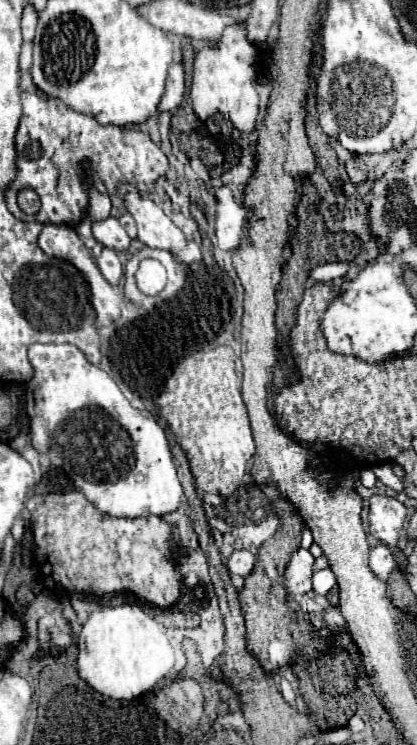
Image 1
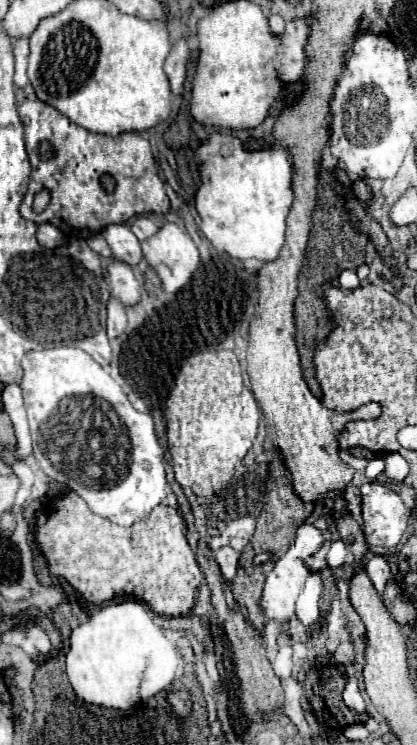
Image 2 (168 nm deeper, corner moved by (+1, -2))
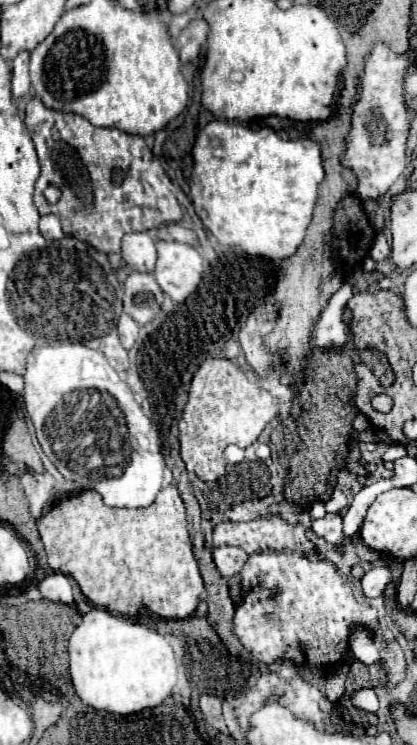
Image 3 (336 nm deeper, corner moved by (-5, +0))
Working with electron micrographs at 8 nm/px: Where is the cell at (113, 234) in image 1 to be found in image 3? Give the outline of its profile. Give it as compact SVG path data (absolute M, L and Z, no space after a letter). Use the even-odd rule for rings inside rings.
M132 232L122 238L122 256L132 270L154 272L156 246L148 232Z

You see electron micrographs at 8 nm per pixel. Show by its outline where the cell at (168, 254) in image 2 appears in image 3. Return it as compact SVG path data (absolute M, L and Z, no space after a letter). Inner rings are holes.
M164 242L156 244L158 248L158 262L156 262L156 280L166 296L174 302L182 304L190 294L196 292L204 264L202 256L196 248L178 242Z

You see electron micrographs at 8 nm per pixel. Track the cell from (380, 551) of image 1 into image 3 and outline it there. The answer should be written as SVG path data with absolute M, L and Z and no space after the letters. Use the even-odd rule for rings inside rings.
M382 566L382 568L372 568L370 572L366 572L362 576L362 592L366 598L378 598L382 596L386 584L390 582L390 570L388 566Z

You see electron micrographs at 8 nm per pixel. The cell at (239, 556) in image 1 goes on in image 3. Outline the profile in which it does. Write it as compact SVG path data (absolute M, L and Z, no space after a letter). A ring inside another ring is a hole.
M220 546L220 548L214 548L212 558L220 576L230 578L242 570L244 562L248 560L248 554L238 546Z

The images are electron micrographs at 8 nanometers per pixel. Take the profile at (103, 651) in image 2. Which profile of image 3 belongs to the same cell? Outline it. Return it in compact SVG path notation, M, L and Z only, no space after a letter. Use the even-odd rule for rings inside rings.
M104 608L82 614L82 622L68 640L68 656L78 698L96 710L122 716L148 710L162 704L176 684L176 660L168 638L148 622L134 622Z

